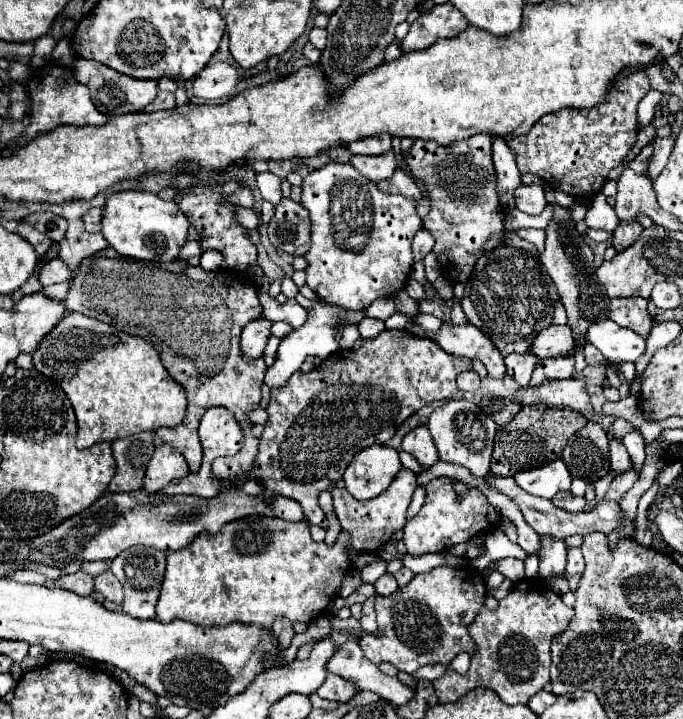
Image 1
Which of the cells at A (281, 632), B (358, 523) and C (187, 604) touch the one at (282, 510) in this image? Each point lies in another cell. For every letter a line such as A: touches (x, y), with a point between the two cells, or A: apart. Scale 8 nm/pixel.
A: apart
B: apart
C: touches (290, 521)

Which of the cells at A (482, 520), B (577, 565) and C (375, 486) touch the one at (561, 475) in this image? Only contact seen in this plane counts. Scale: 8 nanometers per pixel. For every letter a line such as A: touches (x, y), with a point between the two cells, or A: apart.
A: apart
B: apart
C: apart

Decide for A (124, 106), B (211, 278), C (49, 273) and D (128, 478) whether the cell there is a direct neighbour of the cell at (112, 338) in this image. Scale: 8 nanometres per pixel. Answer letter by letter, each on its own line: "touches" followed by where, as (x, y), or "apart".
A: apart
B: touches (179, 384)
C: apart
D: touches (133, 434)

